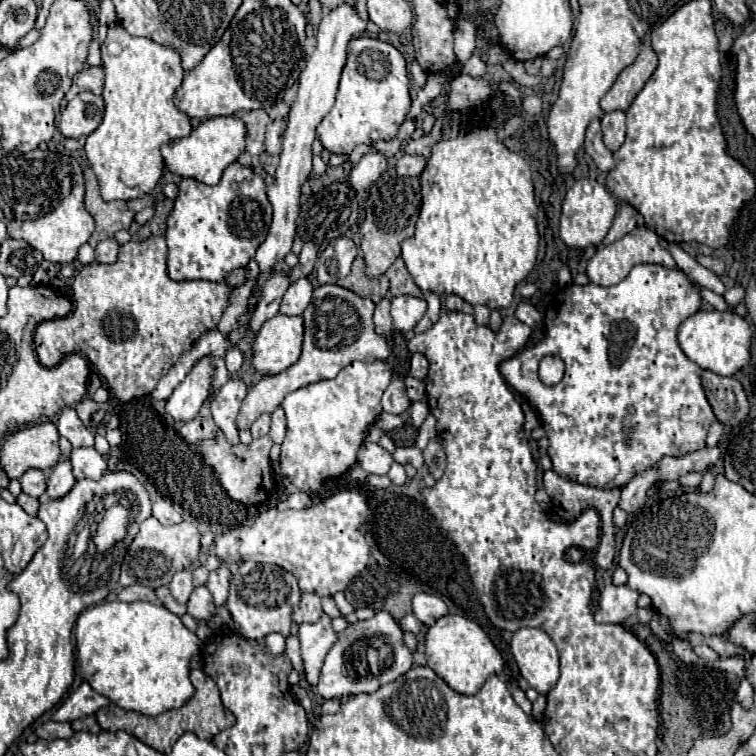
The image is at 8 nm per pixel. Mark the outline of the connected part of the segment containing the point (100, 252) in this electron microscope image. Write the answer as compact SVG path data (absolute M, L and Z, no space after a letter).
M113 239L99 241L97 247L95 247L95 261L113 263L117 259L117 251L119 251L119 245Z

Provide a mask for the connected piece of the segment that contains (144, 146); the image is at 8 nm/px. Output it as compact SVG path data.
M121 23L109 25L107 39L101 45L101 59L105 71L105 89L103 89L105 115L101 125L87 137L85 153L91 169L99 179L101 195L105 197L105 201L117 201L117 199L129 201L149 193L161 179L165 171L163 157L159 151L161 145L179 137L187 137L191 133L189 117L181 113L173 103L173 93L181 85L185 71L181 67L181 57L175 49L159 45L149 37L135 37Z

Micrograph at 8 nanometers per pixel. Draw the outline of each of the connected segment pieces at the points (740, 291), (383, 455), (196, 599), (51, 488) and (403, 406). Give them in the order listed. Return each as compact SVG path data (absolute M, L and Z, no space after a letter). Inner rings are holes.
M739 285L739 287L731 287L727 293L725 293L725 301L729 305L739 305L743 301L743 295L745 295L745 287Z
M363 443L359 449L357 463L369 475L387 475L389 467L393 463L393 457L391 457L391 453L387 453L377 443Z
M195 587L195 591L191 593L189 601L187 601L187 615L191 615L193 619L211 619L211 615L215 613L215 603L213 597L209 593L207 587Z
M61 459L51 471L49 471L49 479L47 479L47 495L51 499L63 497L65 493L69 493L69 489L75 485L75 477L71 473L71 465L67 459Z
M393 379L385 389L381 403L383 403L383 411L387 413L395 413L395 415L405 413L411 405L411 399L407 397L407 391L405 391L405 383L401 379Z

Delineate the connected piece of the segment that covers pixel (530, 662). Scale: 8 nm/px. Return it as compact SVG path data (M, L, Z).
M523 627L509 643L521 675L537 693L547 693L559 677L559 653L543 629Z

